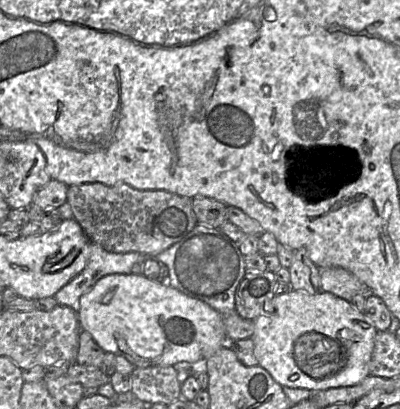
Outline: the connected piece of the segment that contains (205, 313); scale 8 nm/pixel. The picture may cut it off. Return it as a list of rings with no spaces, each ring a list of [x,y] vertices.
[[[110,274],[102,277],[80,299],[78,320],[82,331],[91,334],[105,351],[124,356],[135,368],[174,366],[187,362],[192,368],[228,344],[223,315],[205,302],[190,297],[169,284],[163,284],[145,275]]]

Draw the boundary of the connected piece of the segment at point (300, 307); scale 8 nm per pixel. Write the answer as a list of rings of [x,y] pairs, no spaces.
[[[297,290],[277,294],[273,299],[273,313],[261,313],[255,320],[252,335],[254,355],[258,365],[266,369],[282,387],[305,388],[319,392],[330,388],[353,386],[370,375],[370,361],[377,329],[371,319],[358,311],[350,301],[333,293],[319,291],[309,294]]]

